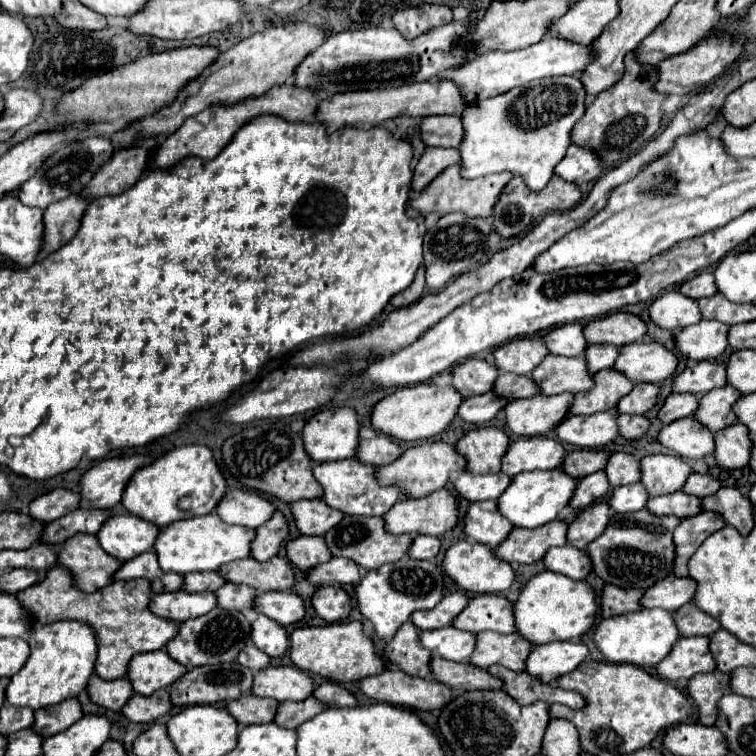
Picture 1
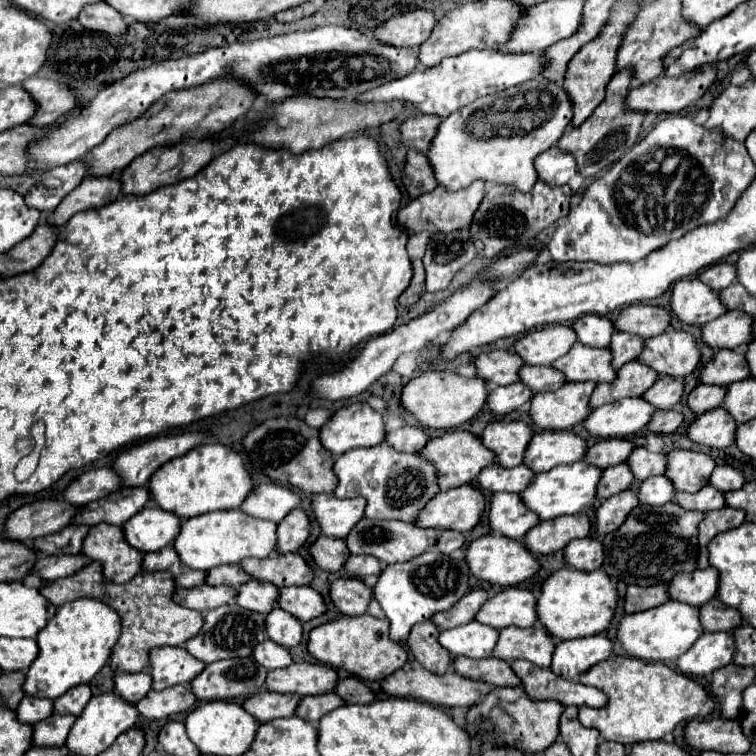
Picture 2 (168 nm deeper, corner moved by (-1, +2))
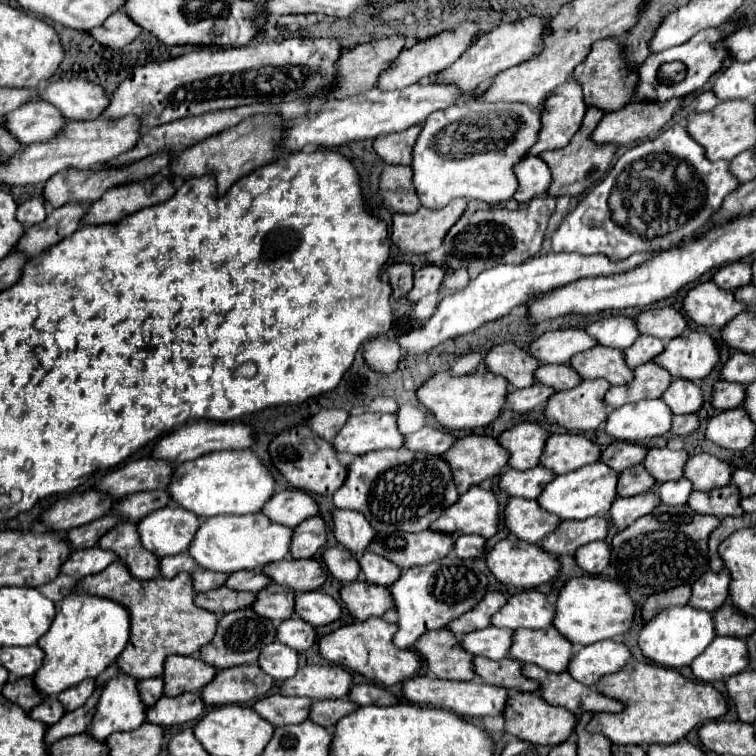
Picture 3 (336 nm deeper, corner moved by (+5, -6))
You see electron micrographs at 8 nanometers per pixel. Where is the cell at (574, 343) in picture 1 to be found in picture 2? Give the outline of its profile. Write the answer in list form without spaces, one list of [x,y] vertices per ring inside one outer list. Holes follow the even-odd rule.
[[[584,315],[576,319],[572,327],[578,335],[578,341],[590,347],[610,347],[610,339],[616,331],[614,321],[600,315]]]

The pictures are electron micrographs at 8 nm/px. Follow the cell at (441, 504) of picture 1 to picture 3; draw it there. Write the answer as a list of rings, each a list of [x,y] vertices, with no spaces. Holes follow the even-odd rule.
[[[470,487],[464,495],[458,497],[458,501],[430,525],[432,531],[440,533],[476,533],[482,537],[492,537],[498,529],[498,501],[492,491],[486,491],[482,487]]]

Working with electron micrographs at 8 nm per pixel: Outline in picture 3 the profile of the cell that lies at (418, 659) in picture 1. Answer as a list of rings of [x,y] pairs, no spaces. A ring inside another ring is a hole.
[[[448,629],[428,631],[418,639],[416,653],[422,657],[426,667],[438,679],[474,679],[472,671],[472,655],[466,655],[462,647],[458,647],[458,639]]]

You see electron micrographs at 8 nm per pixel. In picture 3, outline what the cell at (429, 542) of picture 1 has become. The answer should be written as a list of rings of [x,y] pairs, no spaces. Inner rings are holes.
[[[460,535],[454,541],[454,553],[460,559],[472,559],[472,557],[480,557],[484,551],[484,543],[486,539],[480,535]]]

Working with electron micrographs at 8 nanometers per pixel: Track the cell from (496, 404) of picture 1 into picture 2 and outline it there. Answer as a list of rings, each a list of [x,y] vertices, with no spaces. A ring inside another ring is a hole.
[[[512,383],[512,385],[496,387],[494,391],[490,391],[486,405],[490,407],[492,413],[506,415],[506,413],[522,407],[526,401],[530,401],[532,395],[534,395],[534,391],[524,387],[524,383]]]

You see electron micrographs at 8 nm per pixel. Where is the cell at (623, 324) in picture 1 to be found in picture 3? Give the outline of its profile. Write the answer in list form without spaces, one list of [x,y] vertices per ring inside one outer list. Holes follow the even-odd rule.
[[[664,307],[664,309],[648,309],[636,317],[636,329],[640,335],[652,335],[660,341],[670,341],[678,337],[686,329],[686,319],[682,313]]]

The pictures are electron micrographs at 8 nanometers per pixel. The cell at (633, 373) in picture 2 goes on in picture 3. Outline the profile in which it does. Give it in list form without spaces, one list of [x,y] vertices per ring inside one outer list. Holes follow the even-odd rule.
[[[644,363],[634,369],[634,379],[626,385],[628,403],[636,403],[642,399],[658,399],[662,391],[670,385],[670,375],[656,363]]]

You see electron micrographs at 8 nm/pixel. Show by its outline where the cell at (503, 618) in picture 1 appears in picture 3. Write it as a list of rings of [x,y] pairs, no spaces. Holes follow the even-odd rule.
[[[534,589],[514,593],[506,605],[492,615],[490,623],[494,627],[506,627],[506,629],[546,629],[554,627],[554,605],[546,601],[546,597]]]

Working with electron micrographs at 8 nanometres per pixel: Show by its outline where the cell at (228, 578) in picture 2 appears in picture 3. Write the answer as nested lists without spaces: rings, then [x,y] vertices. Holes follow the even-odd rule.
[[[238,571],[234,575],[228,575],[228,579],[226,579],[224,585],[230,587],[230,589],[234,589],[234,591],[258,593],[268,583],[270,583],[270,579],[266,579],[266,575],[262,575],[260,571]]]

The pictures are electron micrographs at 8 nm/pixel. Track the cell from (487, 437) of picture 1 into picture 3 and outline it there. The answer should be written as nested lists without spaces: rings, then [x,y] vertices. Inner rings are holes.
[[[520,423],[504,431],[498,443],[510,453],[508,465],[516,471],[526,471],[538,465],[546,443],[546,431],[536,423]]]

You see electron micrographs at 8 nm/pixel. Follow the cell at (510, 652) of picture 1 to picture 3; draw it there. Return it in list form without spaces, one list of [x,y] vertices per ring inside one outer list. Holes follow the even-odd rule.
[[[554,627],[548,629],[518,629],[512,635],[512,645],[508,649],[508,657],[516,661],[534,663],[550,673],[566,671],[566,663],[574,647],[570,641],[562,639]]]

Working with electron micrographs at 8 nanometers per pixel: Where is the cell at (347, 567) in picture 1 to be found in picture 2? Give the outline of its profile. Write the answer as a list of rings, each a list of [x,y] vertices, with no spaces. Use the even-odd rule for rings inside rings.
[[[352,555],[352,559],[346,561],[344,569],[354,577],[368,577],[368,575],[378,577],[382,563],[378,559],[372,559],[370,555]]]

